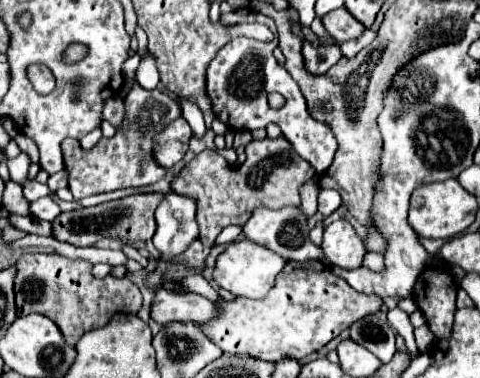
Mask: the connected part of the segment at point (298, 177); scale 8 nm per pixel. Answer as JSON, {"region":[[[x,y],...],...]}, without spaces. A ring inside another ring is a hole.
{"region":[[[262,139],[262,141],[250,141],[246,145],[246,161],[240,167],[230,167],[222,155],[218,155],[216,151],[202,151],[198,153],[190,163],[184,165],[184,169],[180,173],[176,173],[170,181],[170,187],[174,193],[190,197],[196,201],[196,221],[200,225],[200,241],[206,247],[212,247],[216,237],[220,235],[220,231],[228,225],[244,225],[248,215],[256,209],[256,207],[268,207],[268,209],[280,209],[286,205],[300,205],[300,187],[312,179],[316,175],[314,167],[304,161],[300,155],[296,155],[296,151],[292,151],[292,145],[284,139]]]}

